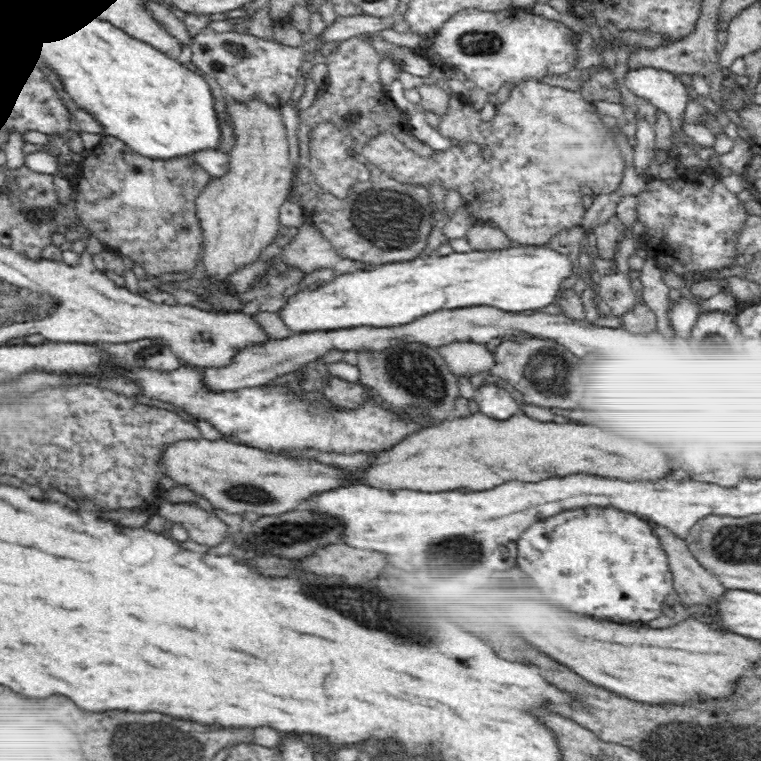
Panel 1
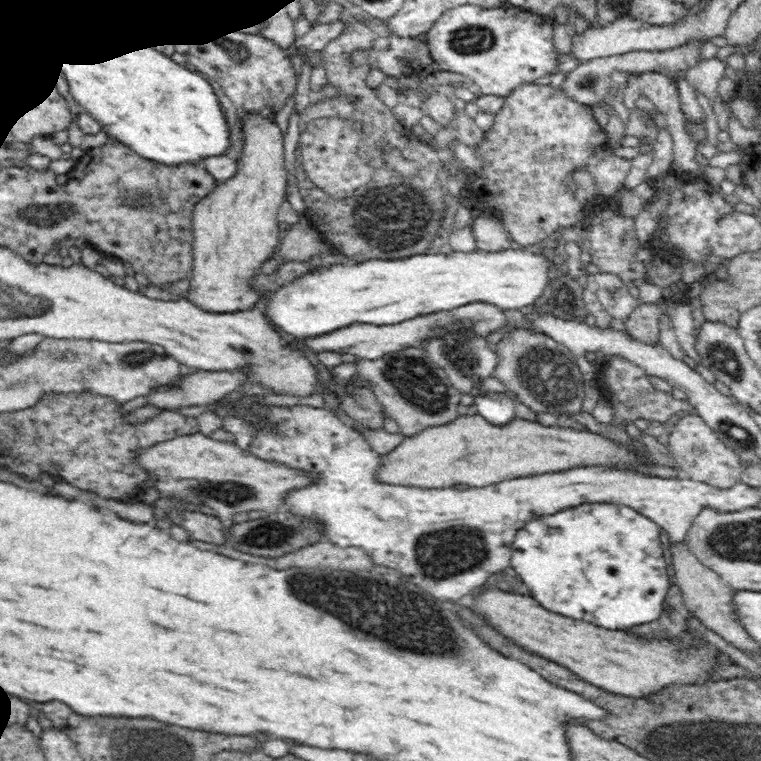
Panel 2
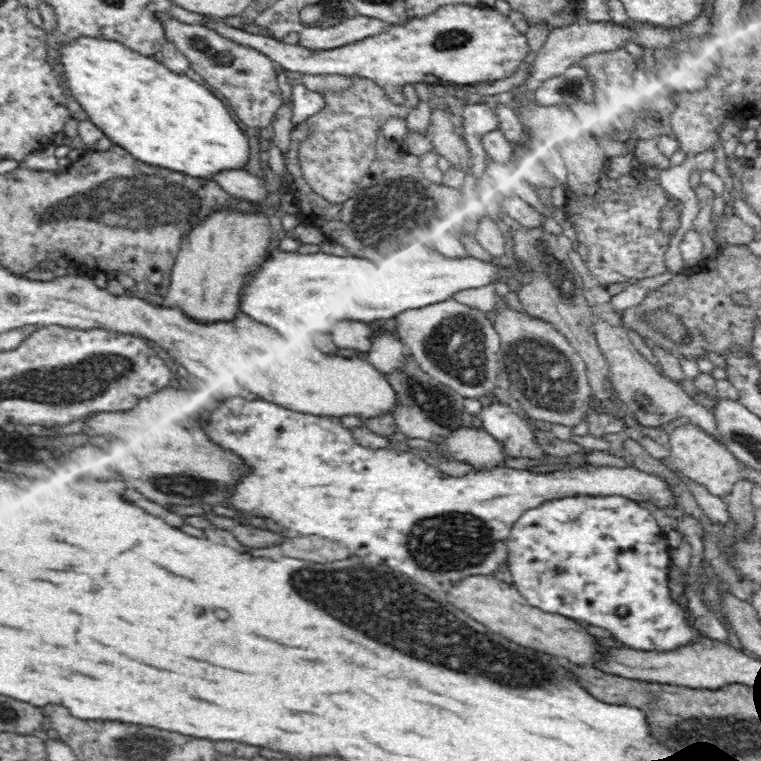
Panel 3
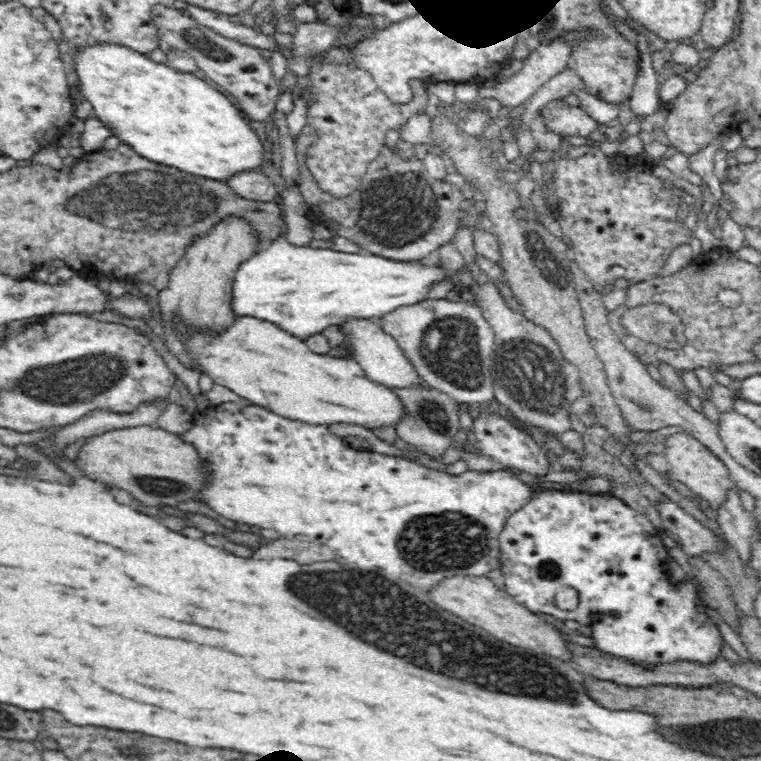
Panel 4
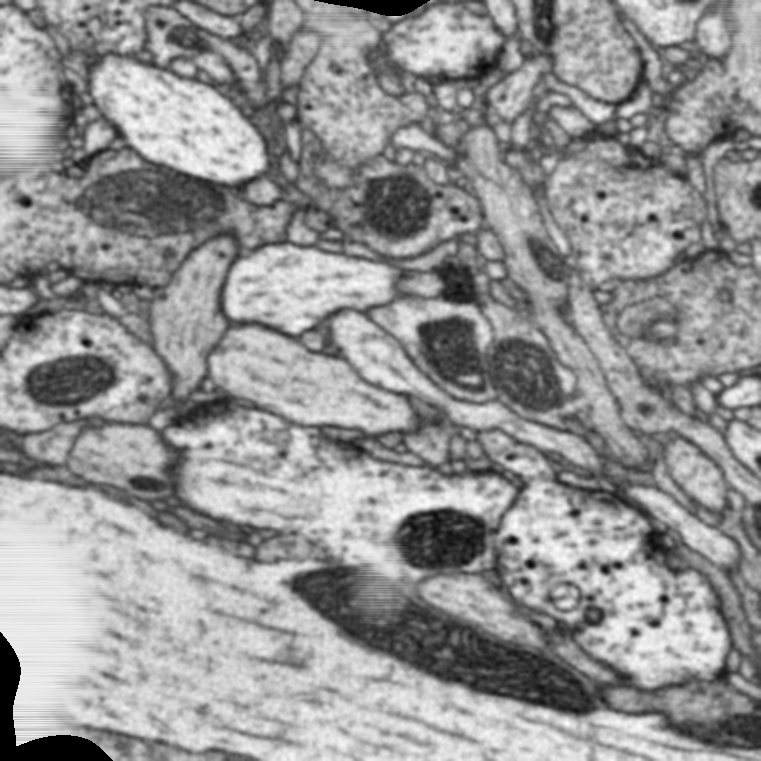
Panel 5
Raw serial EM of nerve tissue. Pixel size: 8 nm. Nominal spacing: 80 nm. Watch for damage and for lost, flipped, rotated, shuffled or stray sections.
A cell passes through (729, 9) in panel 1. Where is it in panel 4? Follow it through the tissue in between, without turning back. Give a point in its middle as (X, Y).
(551, 59)

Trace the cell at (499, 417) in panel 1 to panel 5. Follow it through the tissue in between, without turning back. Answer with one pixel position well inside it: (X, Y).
(660, 628)

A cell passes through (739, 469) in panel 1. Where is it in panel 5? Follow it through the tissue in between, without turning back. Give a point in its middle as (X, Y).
(699, 476)

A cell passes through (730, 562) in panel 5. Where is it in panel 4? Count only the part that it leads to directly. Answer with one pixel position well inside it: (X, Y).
(695, 539)

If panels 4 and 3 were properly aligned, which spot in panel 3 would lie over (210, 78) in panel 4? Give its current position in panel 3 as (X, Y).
(206, 81)

